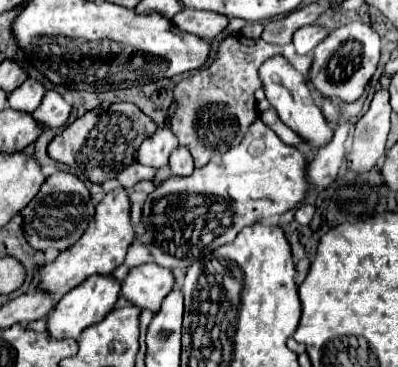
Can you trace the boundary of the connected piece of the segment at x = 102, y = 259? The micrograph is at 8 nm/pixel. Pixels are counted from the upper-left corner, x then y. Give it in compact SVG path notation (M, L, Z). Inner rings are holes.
M116 186L98 204L98 214L94 214L94 220L88 224L82 238L74 246L70 246L68 250L60 252L54 262L42 264L34 270L34 274L38 276L38 290L60 298L92 274L108 276L112 270L116 270L124 262L126 250L134 242L134 236L136 234L134 234L134 228L130 224L128 194L122 186Z

